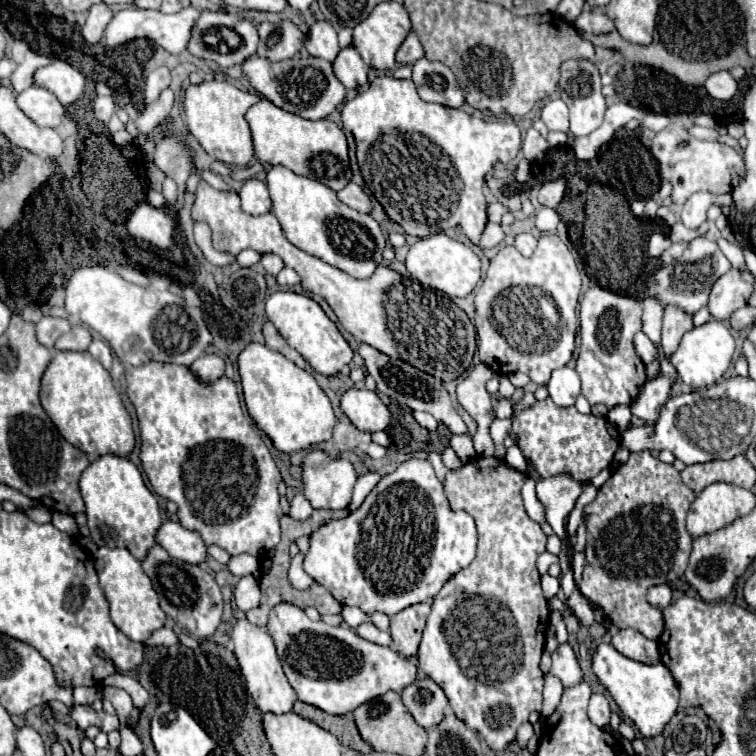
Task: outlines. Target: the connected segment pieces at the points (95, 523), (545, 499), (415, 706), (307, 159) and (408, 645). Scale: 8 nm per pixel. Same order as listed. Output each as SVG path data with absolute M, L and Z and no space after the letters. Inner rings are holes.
M100 456L80 476L80 492L86 502L86 518L90 536L98 546L128 548L136 560L144 560L156 544L156 532L162 526L158 500L146 488L140 470L118 456Z
M566 472L536 480L536 496L544 506L546 522L562 538L564 544L568 544L566 518L576 506L576 500L580 498L580 494L584 492L584 486L586 486L584 482L574 480Z
M422 678L412 682L402 690L402 702L414 716L414 720L424 726L436 726L444 718L444 708L448 706L448 698L444 690L430 678Z
M262 98L246 112L246 122L250 124L252 132L254 154L262 164L280 164L298 176L320 180L332 190L344 188L344 184L348 184L348 180L352 178L348 168L348 142L342 128L338 128L336 122L328 118L316 122L300 118L274 106L266 98Z
M424 602L404 608L402 612L390 618L390 636L398 654L410 658L418 652L418 644L428 614L430 614L430 604Z

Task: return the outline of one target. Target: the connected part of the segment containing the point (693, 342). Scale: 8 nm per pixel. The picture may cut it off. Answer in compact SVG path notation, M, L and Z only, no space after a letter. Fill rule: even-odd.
M710 320L684 334L680 348L672 356L672 364L678 370L678 376L684 384L692 386L694 390L700 390L700 388L708 388L716 384L718 380L722 380L722 376L726 374L732 362L732 354L734 354L734 336L730 328L718 320Z

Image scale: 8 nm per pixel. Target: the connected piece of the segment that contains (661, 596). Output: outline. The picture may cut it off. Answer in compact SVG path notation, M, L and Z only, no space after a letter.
M662 584L662 586L652 586L648 590L648 602L660 610L664 610L666 606L670 606L670 600L672 600L672 590L668 584Z

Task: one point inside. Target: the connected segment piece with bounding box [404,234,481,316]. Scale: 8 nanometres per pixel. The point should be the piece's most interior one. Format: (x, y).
(438, 262)

